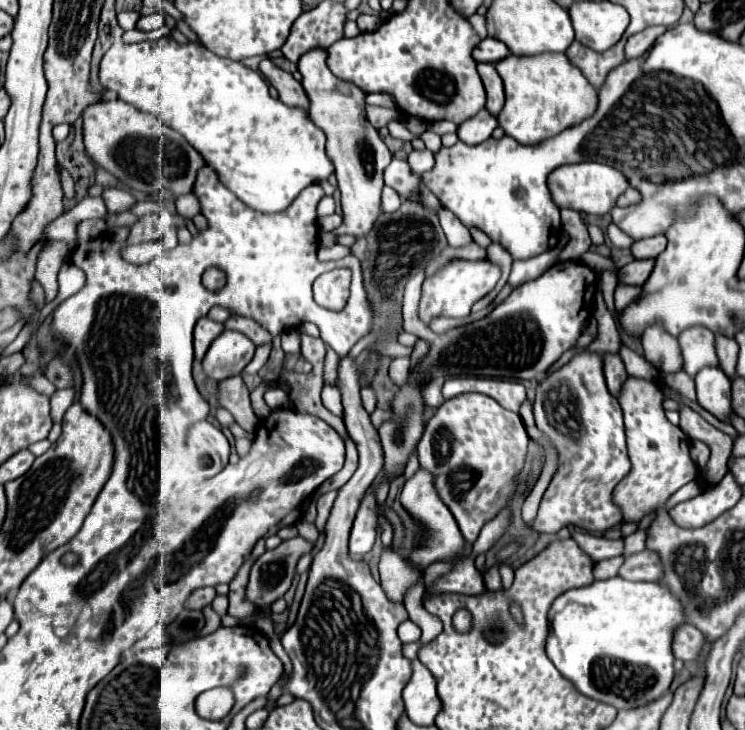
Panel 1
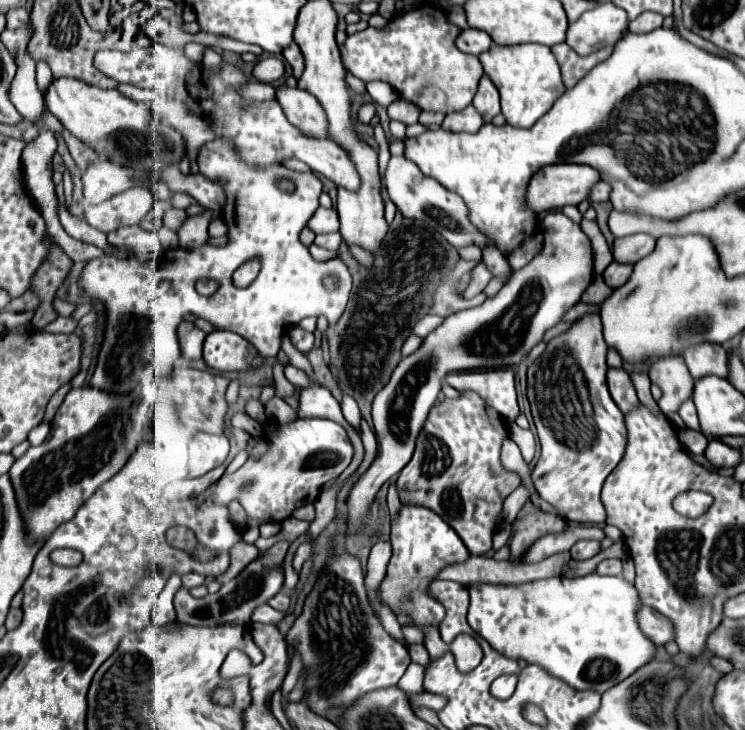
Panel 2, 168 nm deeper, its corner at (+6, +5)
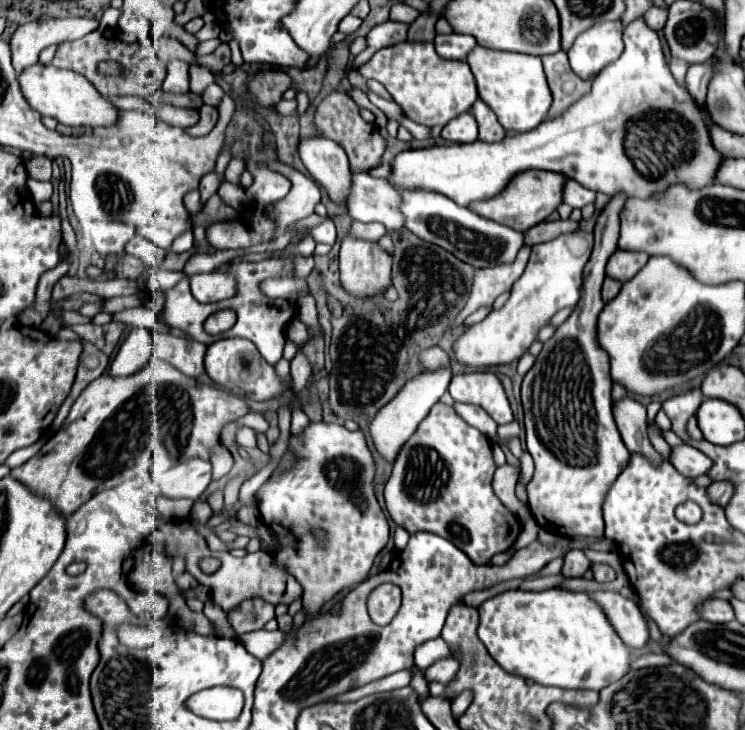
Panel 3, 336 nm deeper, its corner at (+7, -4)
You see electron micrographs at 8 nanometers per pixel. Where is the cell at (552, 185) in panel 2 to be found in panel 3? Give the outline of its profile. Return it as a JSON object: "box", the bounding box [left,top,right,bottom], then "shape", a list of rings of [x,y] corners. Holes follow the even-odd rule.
{"box":[469,171,565,231],"shape":[[[523,171],[515,175],[515,179],[511,179],[511,183],[495,199],[485,199],[483,203],[471,203],[469,209],[485,219],[493,219],[515,231],[527,231],[533,225],[545,221],[561,205],[563,185],[565,185],[565,177],[561,173]]]}

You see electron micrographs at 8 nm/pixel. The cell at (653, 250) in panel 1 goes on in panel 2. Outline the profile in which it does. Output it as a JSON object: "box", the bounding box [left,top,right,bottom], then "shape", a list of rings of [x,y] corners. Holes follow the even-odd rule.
{"box":[614,234,656,264],"shape":[[[632,234],[626,238],[614,240],[614,260],[622,264],[636,264],[648,256],[656,246],[656,238],[650,234]]]}

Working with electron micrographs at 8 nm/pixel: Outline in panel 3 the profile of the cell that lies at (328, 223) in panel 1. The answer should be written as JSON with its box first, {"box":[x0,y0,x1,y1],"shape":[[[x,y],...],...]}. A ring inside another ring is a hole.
{"box":[309,221,337,245],"shape":[[[325,221],[325,223],[321,223],[319,227],[311,229],[309,235],[315,237],[317,243],[327,243],[327,245],[333,245],[335,239],[337,239],[337,233],[335,233],[335,225],[333,225],[333,221]]]}

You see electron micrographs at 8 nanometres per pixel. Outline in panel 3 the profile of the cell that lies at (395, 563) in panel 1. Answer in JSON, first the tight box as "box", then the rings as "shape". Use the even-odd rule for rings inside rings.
{"box":[425,659,459,683],"shape":[[[441,659],[435,665],[431,665],[425,671],[425,679],[427,681],[437,681],[437,683],[451,683],[451,679],[455,679],[455,671],[459,671],[459,663],[453,659]]]}

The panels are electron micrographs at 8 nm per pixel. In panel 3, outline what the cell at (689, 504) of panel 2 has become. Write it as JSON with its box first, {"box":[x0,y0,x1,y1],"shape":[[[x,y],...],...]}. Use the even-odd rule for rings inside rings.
{"box":[675,501,701,523],"shape":[[[687,501],[687,503],[683,503],[683,505],[677,507],[675,515],[677,515],[677,519],[683,521],[683,523],[697,523],[697,521],[701,519],[701,509],[699,509],[697,503]]]}

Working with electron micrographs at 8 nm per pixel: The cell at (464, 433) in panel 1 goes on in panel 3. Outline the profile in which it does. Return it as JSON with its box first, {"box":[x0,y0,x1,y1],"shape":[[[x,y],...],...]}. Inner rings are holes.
{"box":[385,403,521,565],"shape":[[[435,403],[427,419],[419,423],[415,435],[411,435],[411,439],[401,447],[393,463],[393,473],[385,487],[387,511],[393,517],[393,521],[405,531],[409,533],[429,531],[439,537],[445,537],[463,553],[467,553],[473,563],[485,565],[491,561],[495,553],[507,551],[515,543],[521,531],[521,521],[517,519],[517,515],[513,515],[493,493],[491,487],[493,471],[495,471],[495,461],[487,435],[467,425],[453,407],[445,403]]]}

